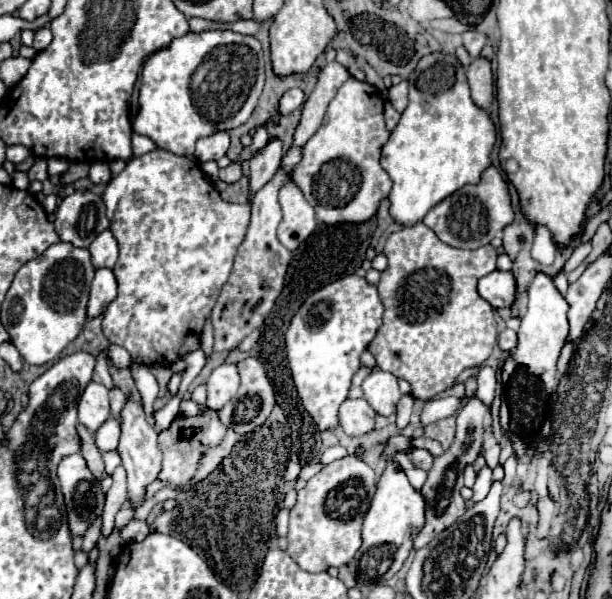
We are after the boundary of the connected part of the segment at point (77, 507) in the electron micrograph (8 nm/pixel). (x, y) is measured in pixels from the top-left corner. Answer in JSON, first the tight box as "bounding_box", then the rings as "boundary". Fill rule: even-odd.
{"bounding_box":[57,452,105,536],"boundary":[[[79,452],[69,454],[61,460],[57,476],[65,494],[71,534],[83,536],[87,526],[101,514],[105,502],[101,484],[93,484],[93,474]]]}

